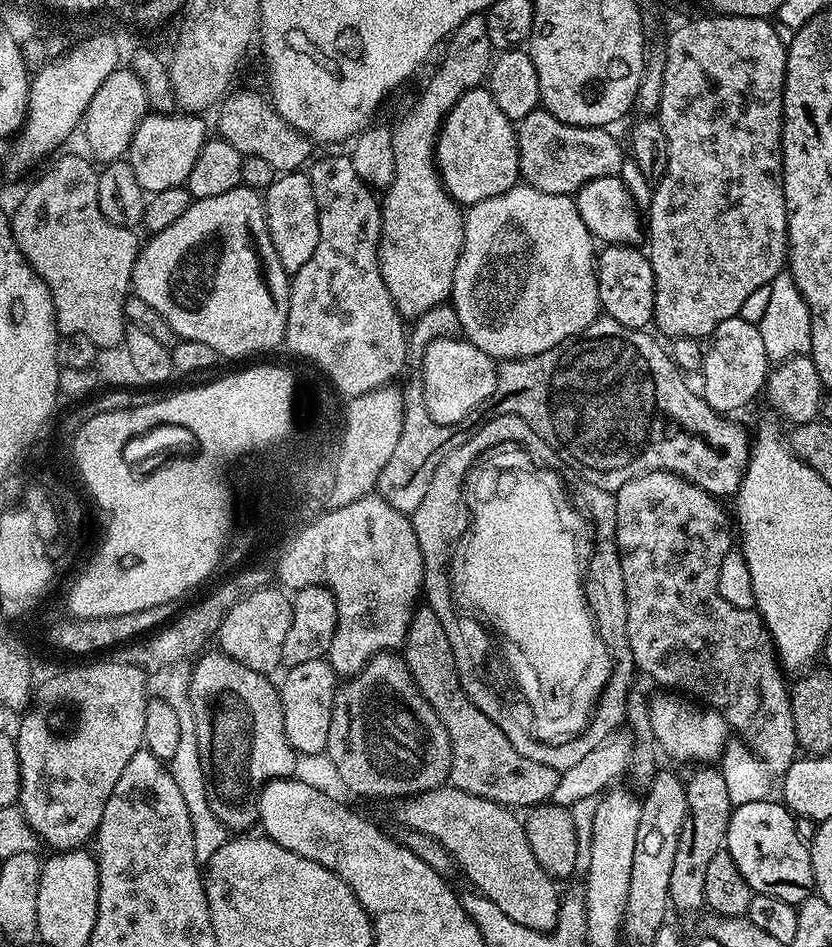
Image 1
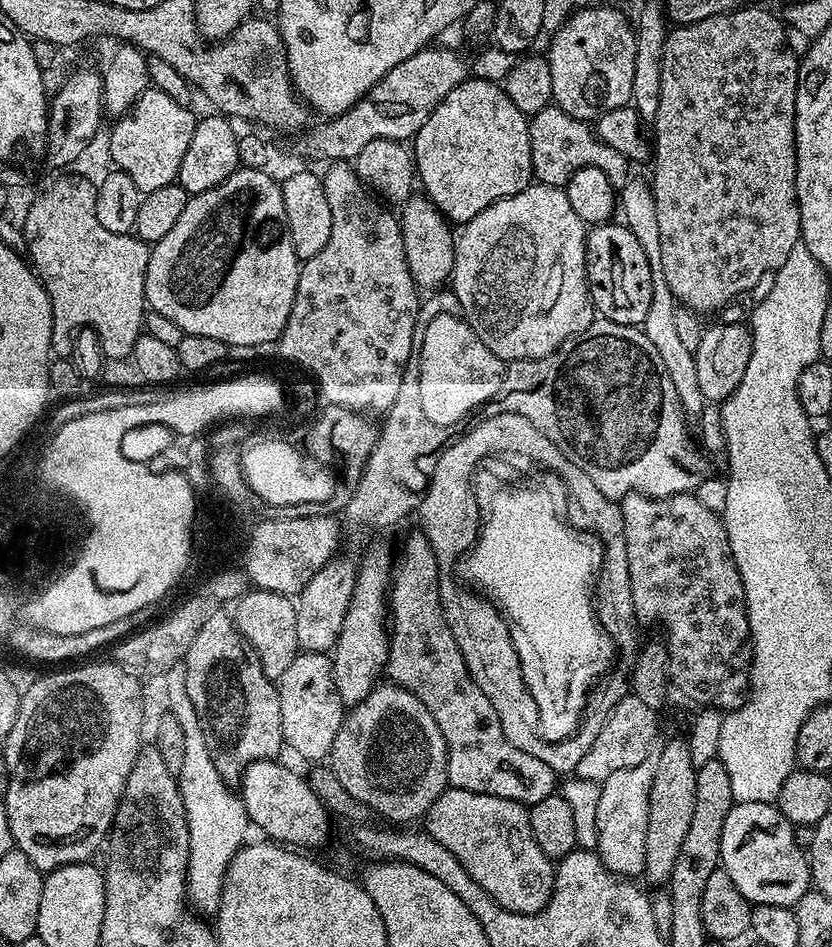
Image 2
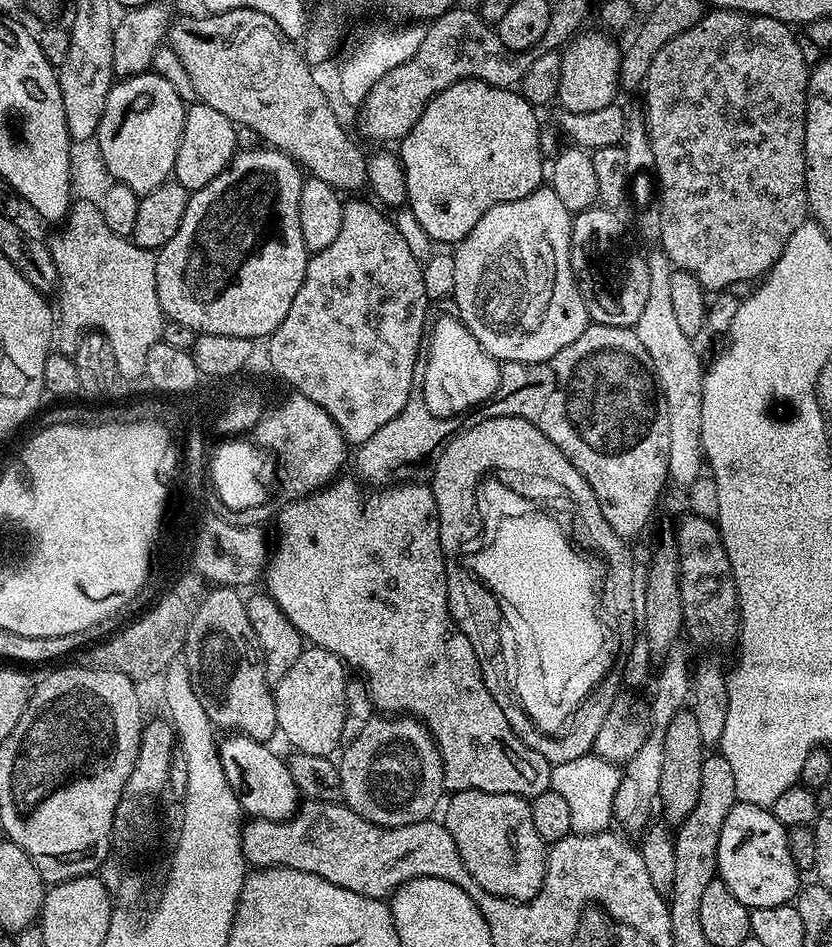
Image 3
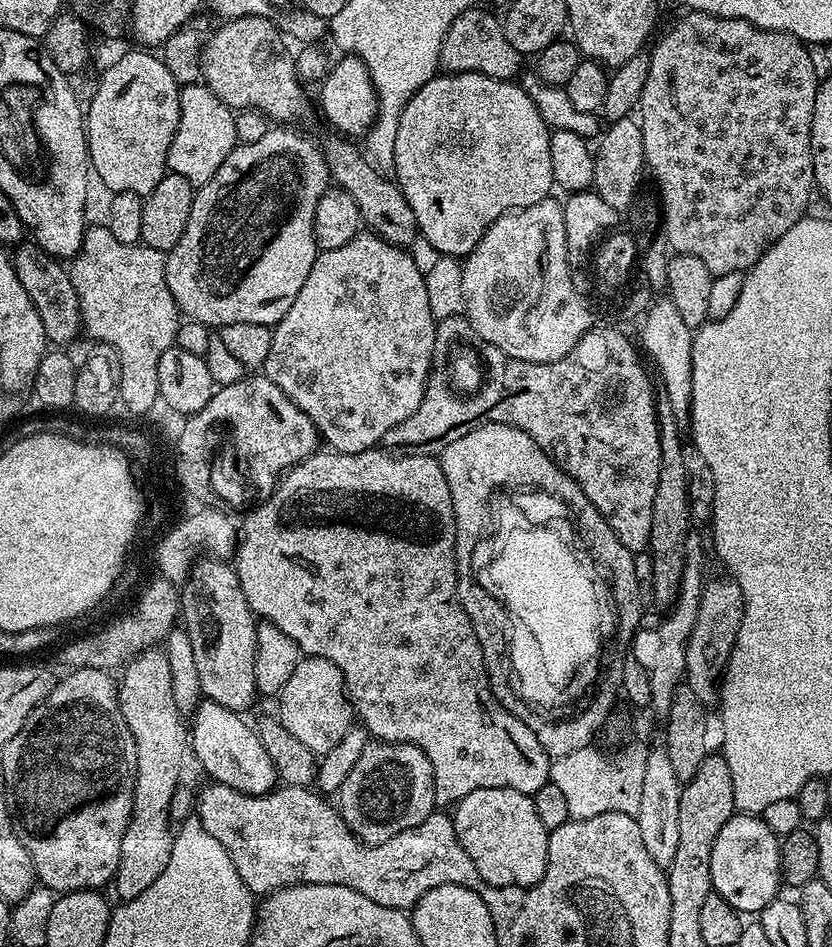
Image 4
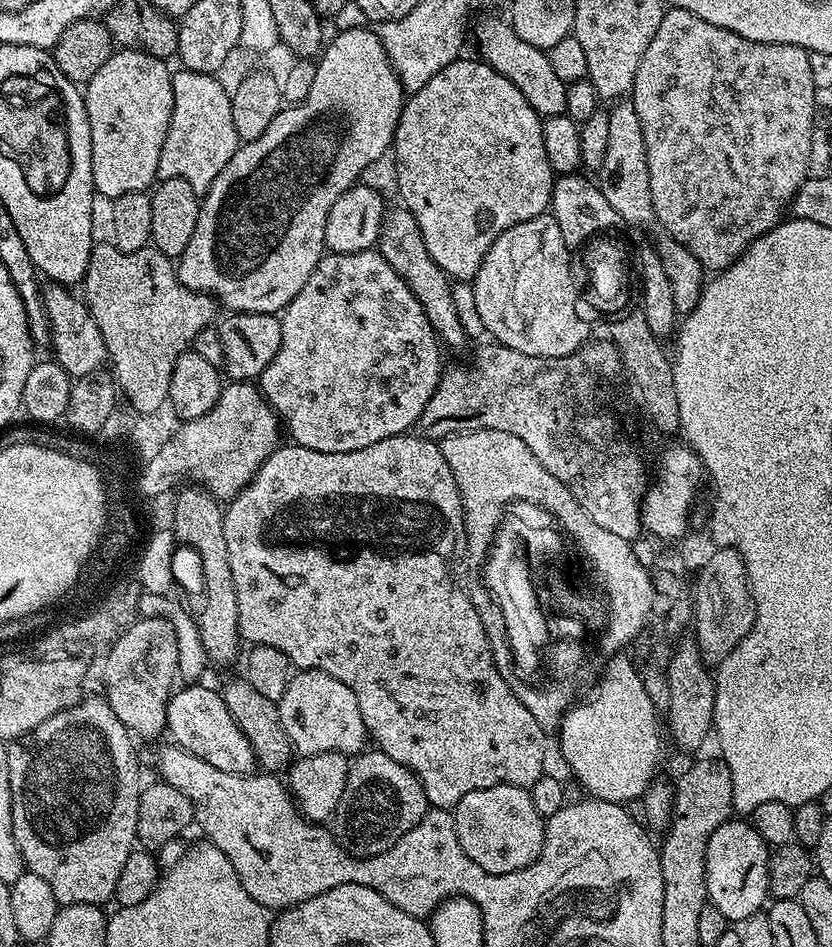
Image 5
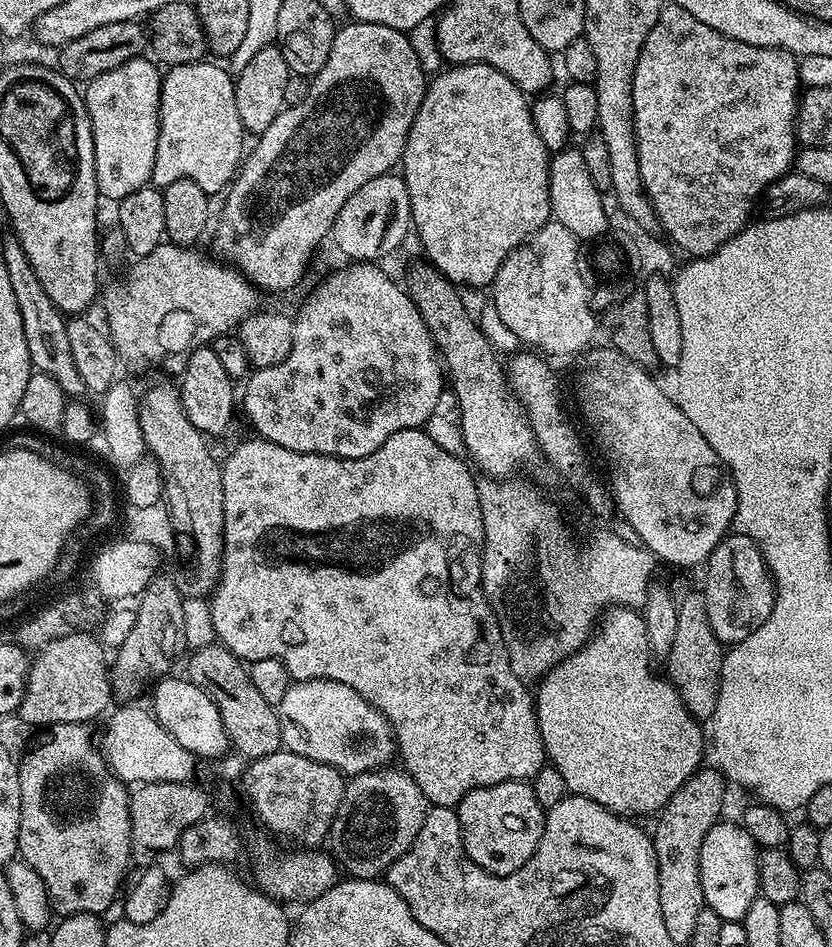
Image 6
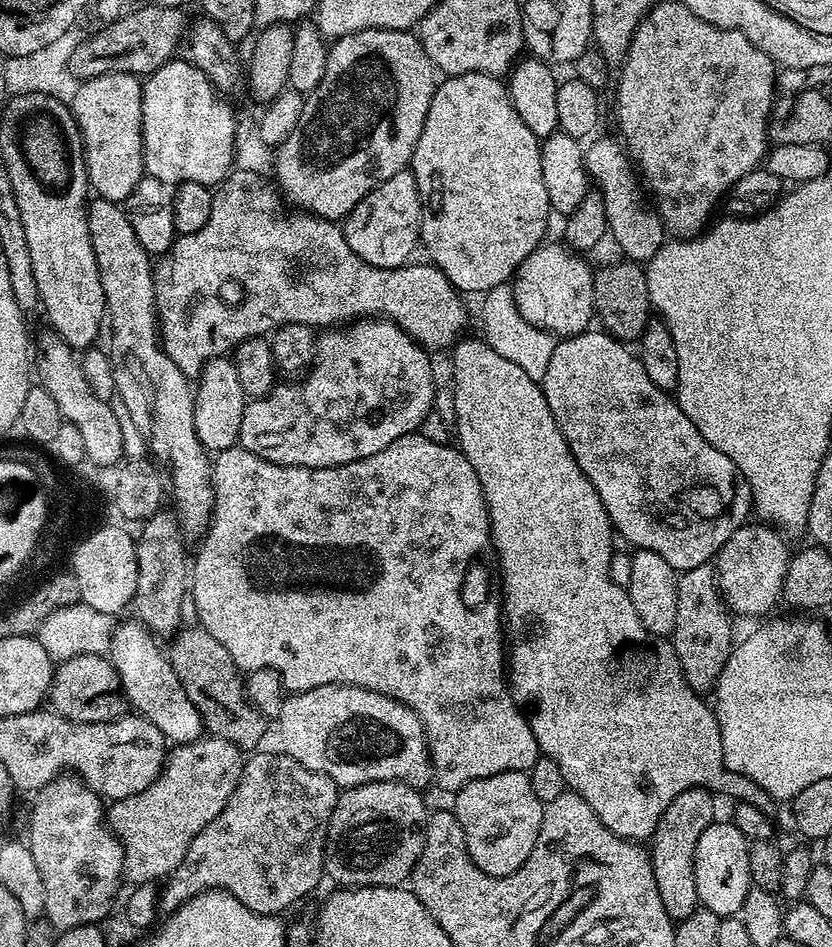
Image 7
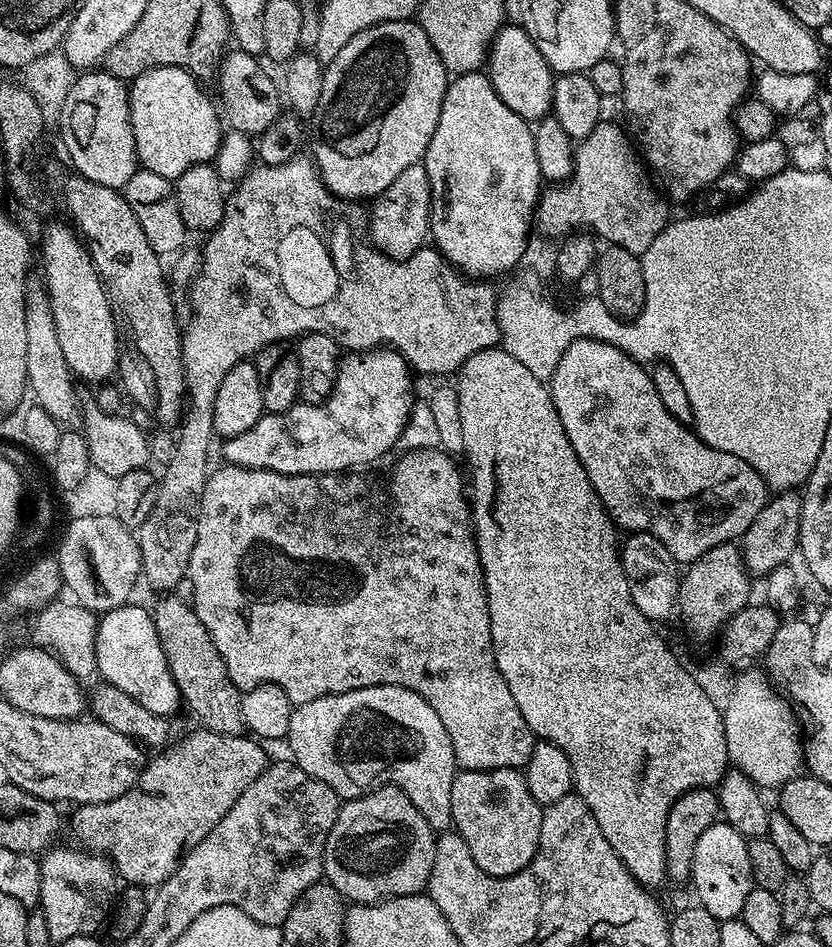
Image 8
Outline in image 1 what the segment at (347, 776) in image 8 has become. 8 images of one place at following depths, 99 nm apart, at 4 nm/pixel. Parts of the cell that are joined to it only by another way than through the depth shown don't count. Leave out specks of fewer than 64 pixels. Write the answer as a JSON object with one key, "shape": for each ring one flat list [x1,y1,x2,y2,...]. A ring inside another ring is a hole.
{"shape":[[327,659,311,660,310,662,302,662,302,666,294,666,287,669,283,673,284,685,279,685,280,701,282,702,282,714,284,715,284,729,286,730,286,738,290,742,290,746,298,754,304,752,308,756,316,756,325,751,330,738,330,718,332,717,332,707,334,706,334,698,338,687,338,677,336,672,328,665]]}

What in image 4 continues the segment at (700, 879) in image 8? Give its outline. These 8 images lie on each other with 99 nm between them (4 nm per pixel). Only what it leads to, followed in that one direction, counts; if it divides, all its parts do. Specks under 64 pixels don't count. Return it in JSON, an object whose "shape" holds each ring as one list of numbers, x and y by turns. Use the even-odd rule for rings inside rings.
{"shape":[[733,814,722,826,714,850,710,854,712,887,719,896,726,898,741,914,759,914,767,904,777,899,780,879,780,840,770,826,756,814]]}

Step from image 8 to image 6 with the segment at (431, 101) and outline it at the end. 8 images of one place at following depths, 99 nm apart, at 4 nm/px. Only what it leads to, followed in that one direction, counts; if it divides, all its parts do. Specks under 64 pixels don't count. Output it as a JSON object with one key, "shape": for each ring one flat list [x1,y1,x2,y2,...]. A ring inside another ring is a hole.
{"shape":[[348,22,345,28,337,27,326,64,318,70,316,76,311,77,306,98,302,102,285,107,284,111,278,114,278,118,274,118,274,122,270,122,270,126,266,126,266,130,259,133,257,140,260,141,253,148,251,145,250,151,240,165,240,171,236,174,236,179,228,185,226,195,223,197,225,200,224,209,220,212,220,225,217,226,216,237,212,240,213,246,216,247,217,254,215,253,215,255,265,293,267,293,266,291,284,292,287,288,294,287,303,278,312,251,323,240,329,239,334,226,334,218,338,214,338,210,342,210,342,206,346,206,346,198,350,198,350,194,354,194,354,190,358,190,358,186,366,186,366,182,370,182,370,178,389,175,395,169,392,167,395,164,397,167,401,163,406,138,410,134,410,126,414,122,414,114,418,114,418,106,422,106,422,98,429,83,429,77,409,40,409,33,370,22]]}

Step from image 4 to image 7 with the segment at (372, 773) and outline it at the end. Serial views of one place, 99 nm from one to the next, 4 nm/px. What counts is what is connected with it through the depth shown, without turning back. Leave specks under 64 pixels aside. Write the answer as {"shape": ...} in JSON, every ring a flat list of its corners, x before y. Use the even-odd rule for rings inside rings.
{"shape":[[383,780,382,782,370,782,363,784,357,788,343,789,337,795,336,805,334,806,334,814,328,823,328,836,324,839,324,870,327,879,333,880,333,885,343,886,346,888,395,888,403,885,405,881,411,877,414,866,418,862,418,858,422,854,422,846,424,845,424,826,428,822,430,815,429,809,424,809,424,800,419,791,413,788,411,784,406,784,402,780]]}

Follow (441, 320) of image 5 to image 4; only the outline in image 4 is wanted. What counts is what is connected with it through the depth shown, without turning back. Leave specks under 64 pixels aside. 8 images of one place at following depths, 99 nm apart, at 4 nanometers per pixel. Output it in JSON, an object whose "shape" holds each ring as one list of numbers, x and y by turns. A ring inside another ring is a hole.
{"shape":[[336,138,326,144,326,155,328,158,328,167,330,169,331,179,335,187,346,190,350,198,360,208,360,219,377,236,381,236,386,242,398,244,401,246,412,246,415,240,418,240,418,229,414,210,410,210,410,202,402,194,399,184,391,179,383,177,374,170,368,157,358,147,355,148,353,141,348,138]]}

